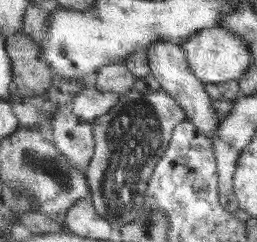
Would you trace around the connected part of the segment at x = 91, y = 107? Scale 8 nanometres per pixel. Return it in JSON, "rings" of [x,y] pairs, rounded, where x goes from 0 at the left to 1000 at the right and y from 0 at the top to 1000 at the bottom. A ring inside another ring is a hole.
{"rings":[[[346,306],[331,318],[331,364],[284,401],[280,467],[307,479],[323,500],[358,504],[370,488],[412,471],[455,413],[463,384],[401,384],[374,368],[374,306]]]}

